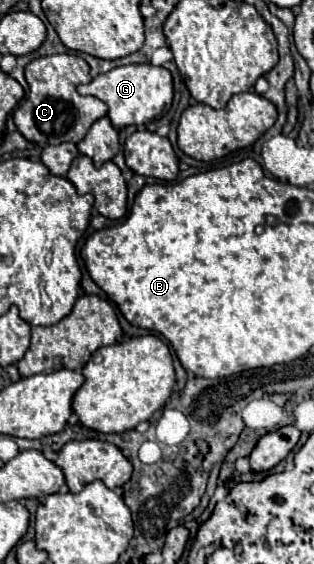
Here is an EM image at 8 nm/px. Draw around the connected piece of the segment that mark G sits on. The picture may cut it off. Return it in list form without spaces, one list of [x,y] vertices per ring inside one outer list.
[[[151,63],[141,65],[125,65],[115,67],[109,73],[97,75],[91,83],[79,85],[77,91],[81,95],[93,95],[101,99],[109,107],[109,119],[111,123],[121,129],[127,125],[143,125],[159,117],[173,101],[173,81],[171,73],[165,67],[155,67]]]

